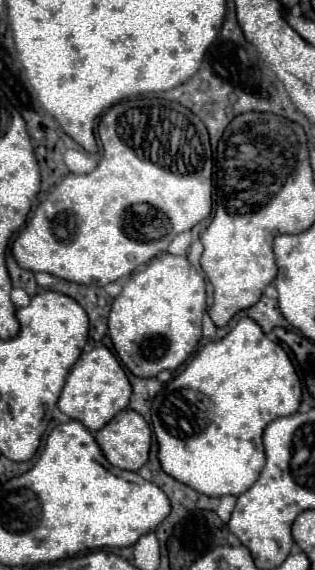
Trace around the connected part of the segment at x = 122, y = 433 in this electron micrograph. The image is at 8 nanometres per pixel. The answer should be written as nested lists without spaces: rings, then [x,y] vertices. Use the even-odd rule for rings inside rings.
[[[124,409],[106,427],[96,431],[96,441],[114,467],[138,471],[148,461],[152,431],[140,413]]]

